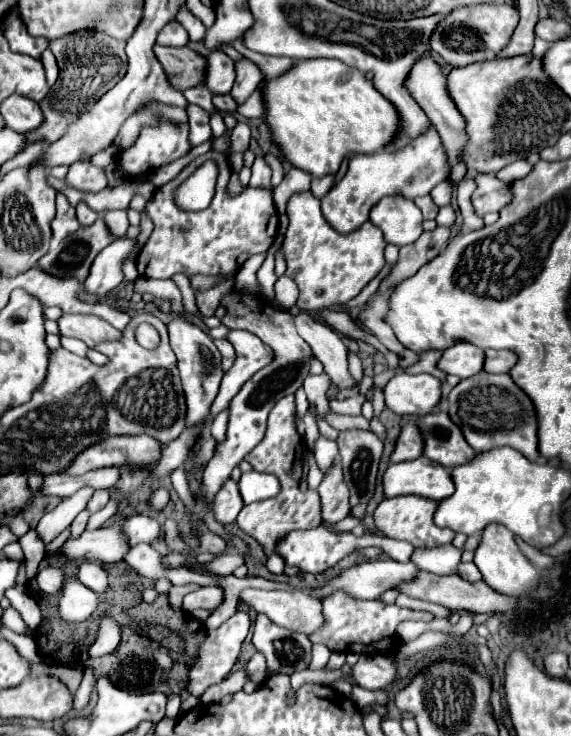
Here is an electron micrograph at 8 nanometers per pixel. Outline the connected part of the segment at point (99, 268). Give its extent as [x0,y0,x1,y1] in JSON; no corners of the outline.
[84,239,140,295]

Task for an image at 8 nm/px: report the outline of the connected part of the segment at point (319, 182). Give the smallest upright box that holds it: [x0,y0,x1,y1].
[311,175,334,199]

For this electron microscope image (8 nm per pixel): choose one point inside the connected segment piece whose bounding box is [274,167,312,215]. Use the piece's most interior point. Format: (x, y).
(295, 180)

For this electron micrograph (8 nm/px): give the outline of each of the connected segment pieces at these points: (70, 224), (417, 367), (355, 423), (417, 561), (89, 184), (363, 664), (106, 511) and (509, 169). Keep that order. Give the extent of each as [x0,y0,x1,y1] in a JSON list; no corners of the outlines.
[[51,193,80,241],[404,351,446,381],[324,409,368,429],[410,545,462,575],[64,163,106,193],[350,655,396,689],[87,499,120,530],[496,159,533,183]]

